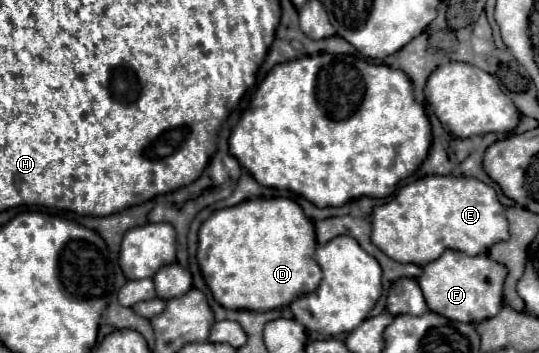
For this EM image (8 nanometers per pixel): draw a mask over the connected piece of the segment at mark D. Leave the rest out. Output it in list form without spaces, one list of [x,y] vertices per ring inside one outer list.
[[[252,198],[232,208],[216,210],[198,232],[196,260],[202,276],[218,304],[230,310],[254,310],[266,312],[288,306],[294,298],[310,294],[322,280],[322,270],[316,262],[316,234],[312,220],[308,220],[302,208],[290,198]]]

